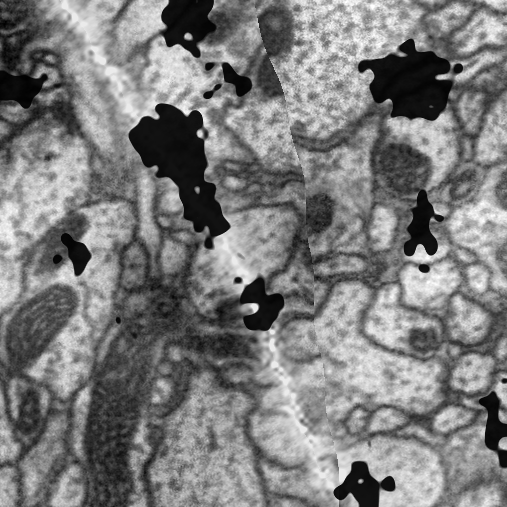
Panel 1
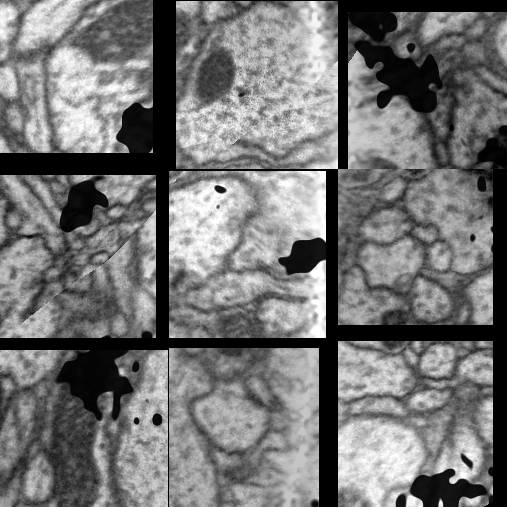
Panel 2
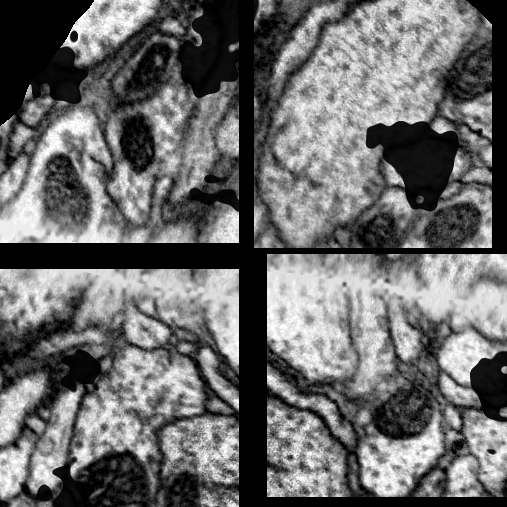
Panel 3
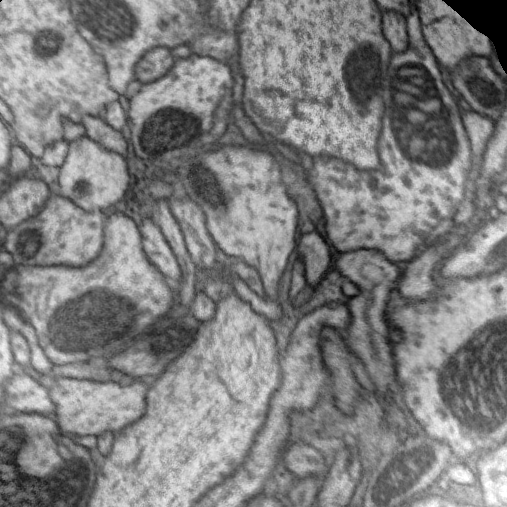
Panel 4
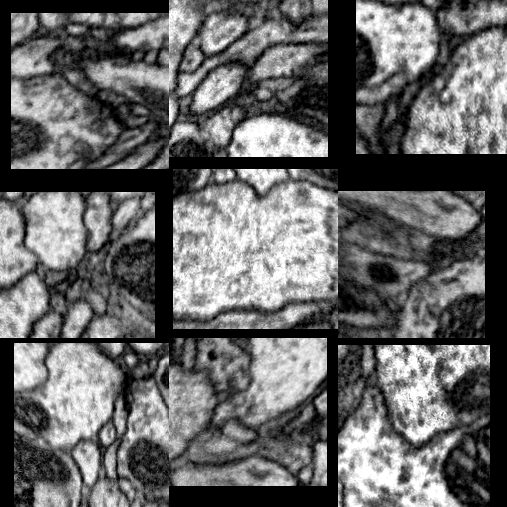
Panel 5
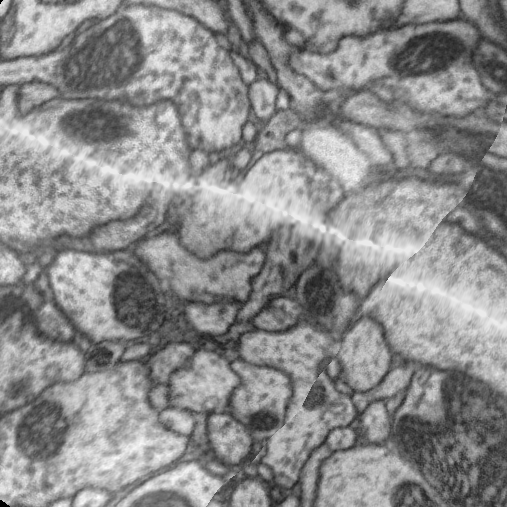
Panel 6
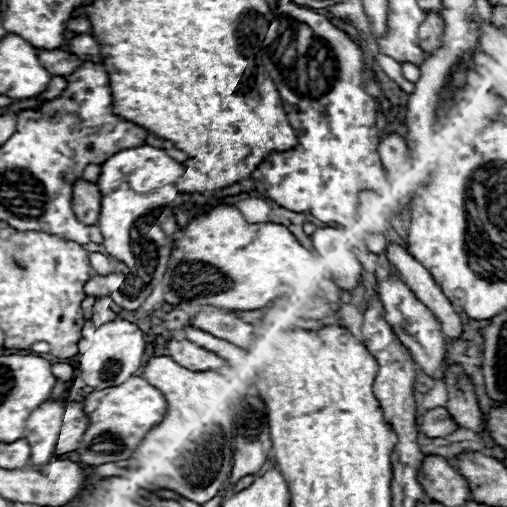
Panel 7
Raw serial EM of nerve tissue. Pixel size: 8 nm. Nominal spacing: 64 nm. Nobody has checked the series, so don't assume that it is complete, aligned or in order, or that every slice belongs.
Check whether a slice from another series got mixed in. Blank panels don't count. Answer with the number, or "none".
none

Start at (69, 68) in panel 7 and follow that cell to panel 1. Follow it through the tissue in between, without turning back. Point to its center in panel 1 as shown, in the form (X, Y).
(441, 23)

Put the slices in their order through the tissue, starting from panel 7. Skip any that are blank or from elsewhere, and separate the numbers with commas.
7, 4, 5, 3, 6, 2, 1

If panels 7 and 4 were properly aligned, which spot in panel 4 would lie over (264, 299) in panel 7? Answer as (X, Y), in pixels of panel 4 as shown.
(234, 247)

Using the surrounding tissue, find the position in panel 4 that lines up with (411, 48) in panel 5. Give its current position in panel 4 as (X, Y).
(209, 85)

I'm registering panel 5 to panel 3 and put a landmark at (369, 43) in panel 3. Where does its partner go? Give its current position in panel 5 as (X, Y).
(193, 276)

